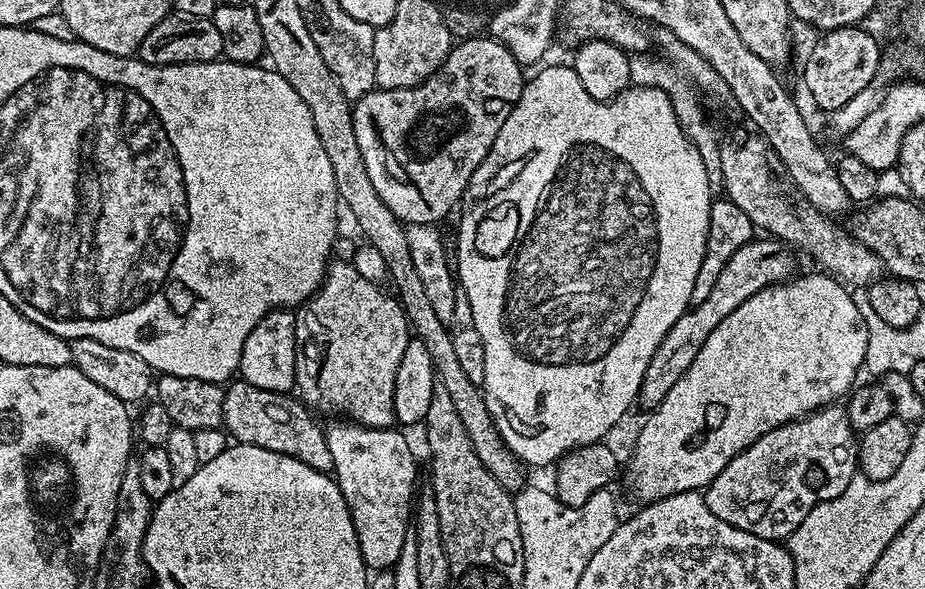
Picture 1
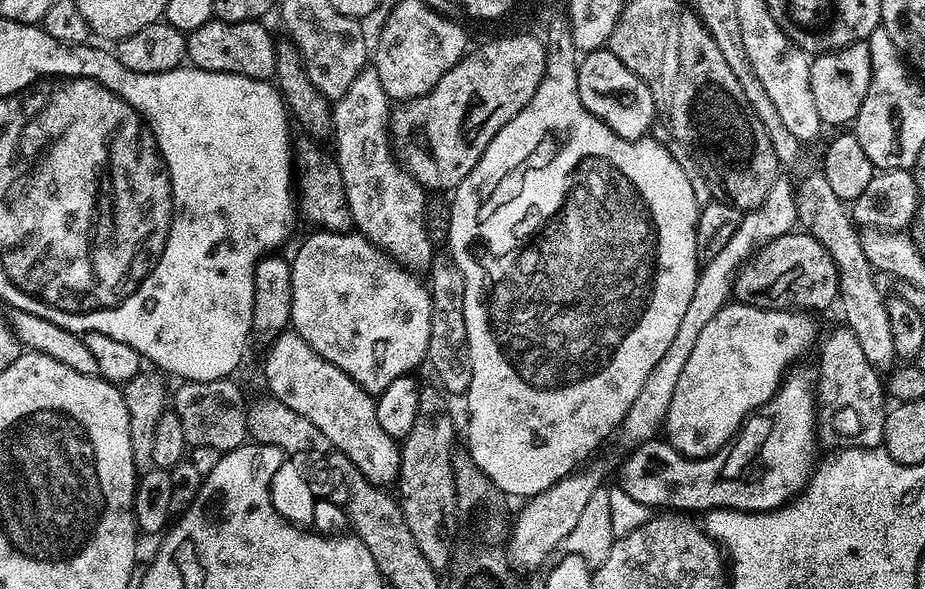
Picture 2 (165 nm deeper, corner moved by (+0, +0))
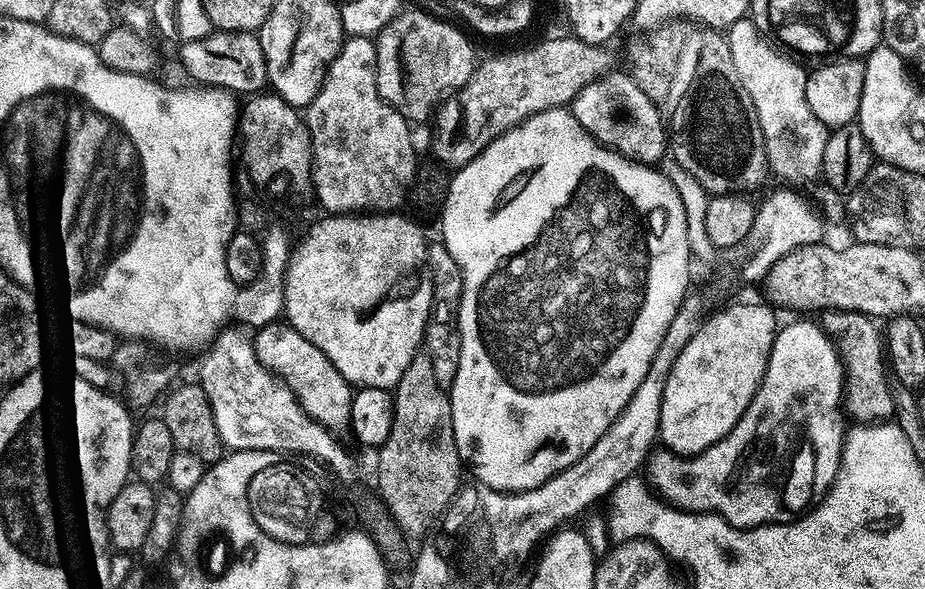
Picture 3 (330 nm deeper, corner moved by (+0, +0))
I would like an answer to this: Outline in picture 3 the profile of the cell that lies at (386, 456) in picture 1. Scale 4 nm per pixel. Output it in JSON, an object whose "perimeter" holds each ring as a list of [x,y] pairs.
{"perimeter":[[[279,323],[268,324],[255,333],[256,352],[260,359],[280,374],[295,389],[308,412],[315,414],[331,429],[347,429],[352,419],[353,385],[349,384],[320,347],[291,326],[279,328]]]}

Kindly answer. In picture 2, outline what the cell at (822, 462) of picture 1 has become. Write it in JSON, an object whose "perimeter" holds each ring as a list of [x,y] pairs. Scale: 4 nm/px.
{"perimeter":[[[839,326],[820,344],[820,368],[816,382],[816,430],[818,440],[831,450],[845,448],[879,449],[884,443],[884,417],[886,415],[886,388],[881,373],[870,362],[866,362],[866,353],[858,346],[858,338],[846,326]]]}

